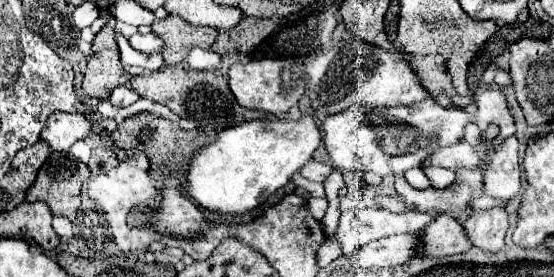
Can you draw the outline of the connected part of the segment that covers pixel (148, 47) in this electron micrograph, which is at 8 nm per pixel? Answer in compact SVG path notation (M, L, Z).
M136 33L136 35L128 37L128 41L130 41L130 45L134 49L138 49L142 53L158 53L162 49L162 45L164 45L164 41L154 33L146 33L146 35Z

